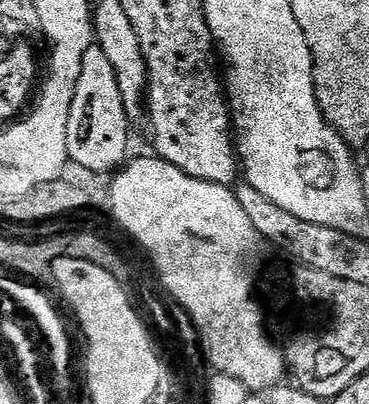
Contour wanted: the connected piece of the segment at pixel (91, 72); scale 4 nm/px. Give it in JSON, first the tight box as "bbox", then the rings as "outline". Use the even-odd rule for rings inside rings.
{"bbox":[68,46,131,173],"outline":[[[91,46],[84,50],[84,58],[80,62],[80,78],[76,82],[76,94],[72,98],[72,110],[68,118],[68,160],[71,165],[79,164],[86,172],[113,173],[127,163],[126,151],[130,148],[131,117],[124,106],[124,98],[120,98],[120,86],[116,78],[116,70],[112,70],[112,62],[108,62],[104,50]]]}

